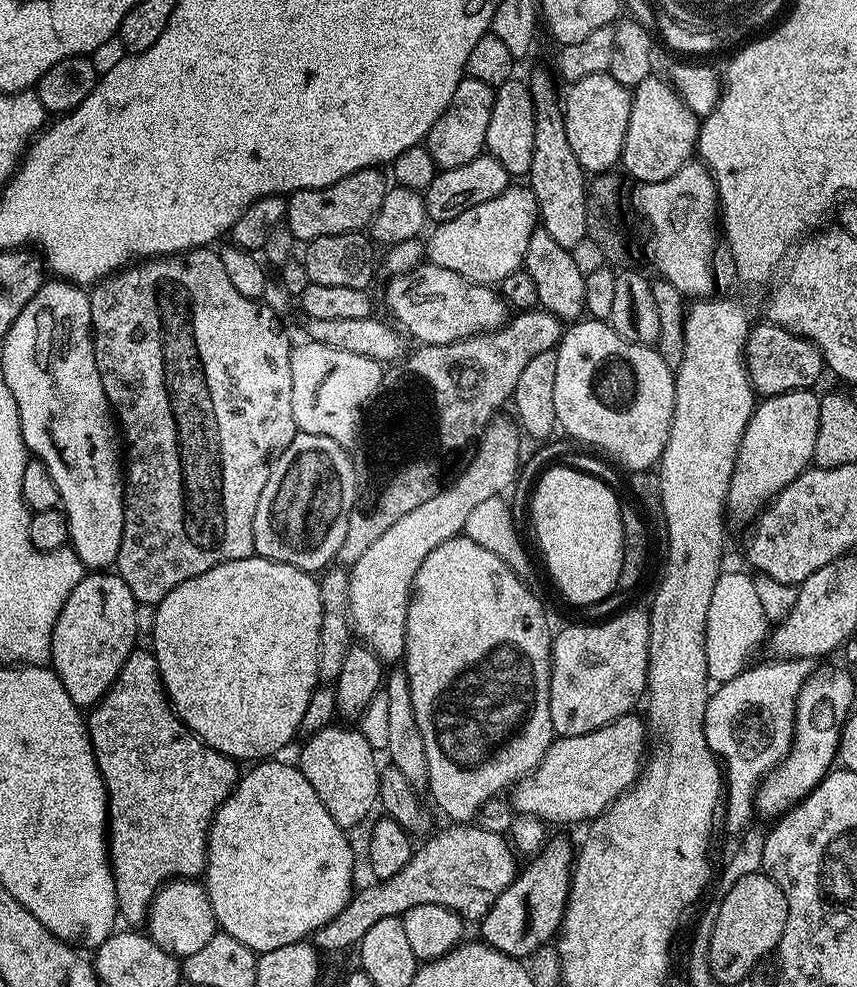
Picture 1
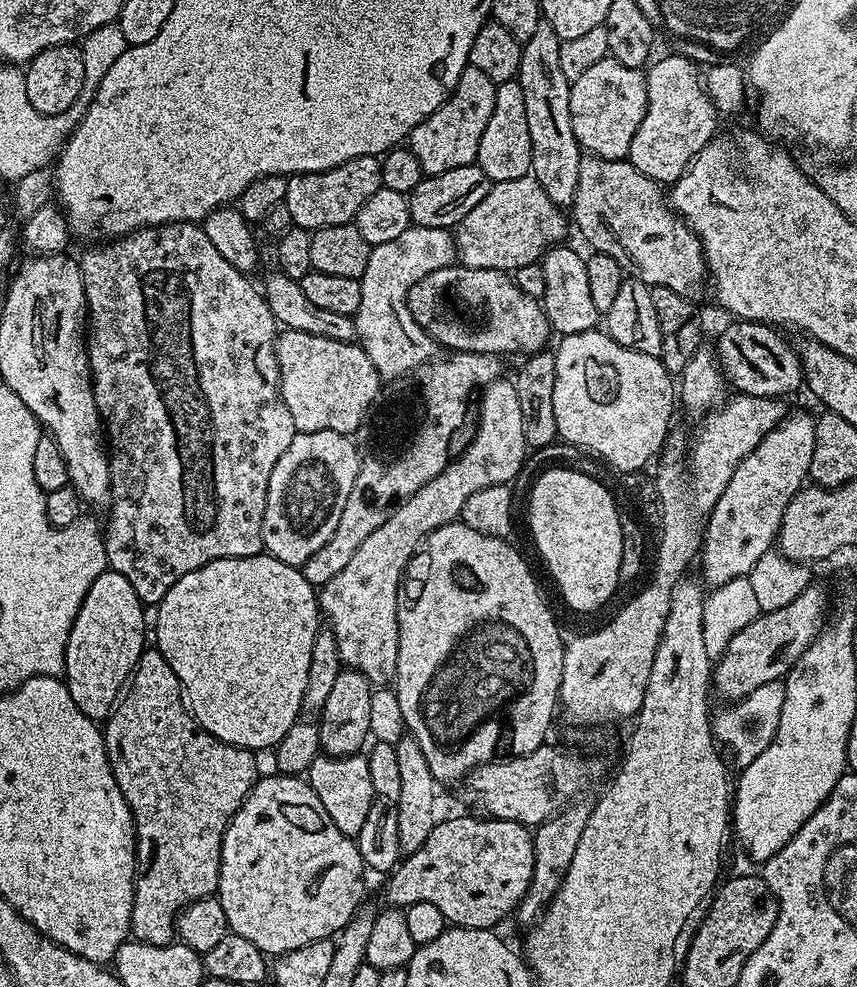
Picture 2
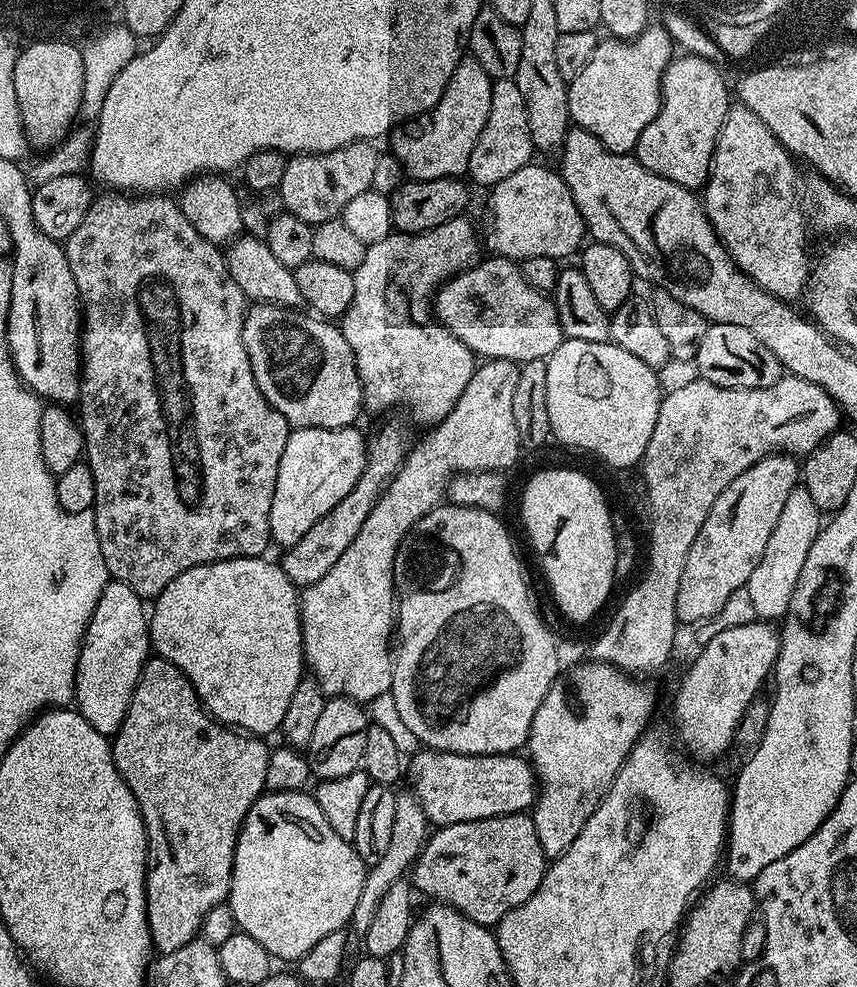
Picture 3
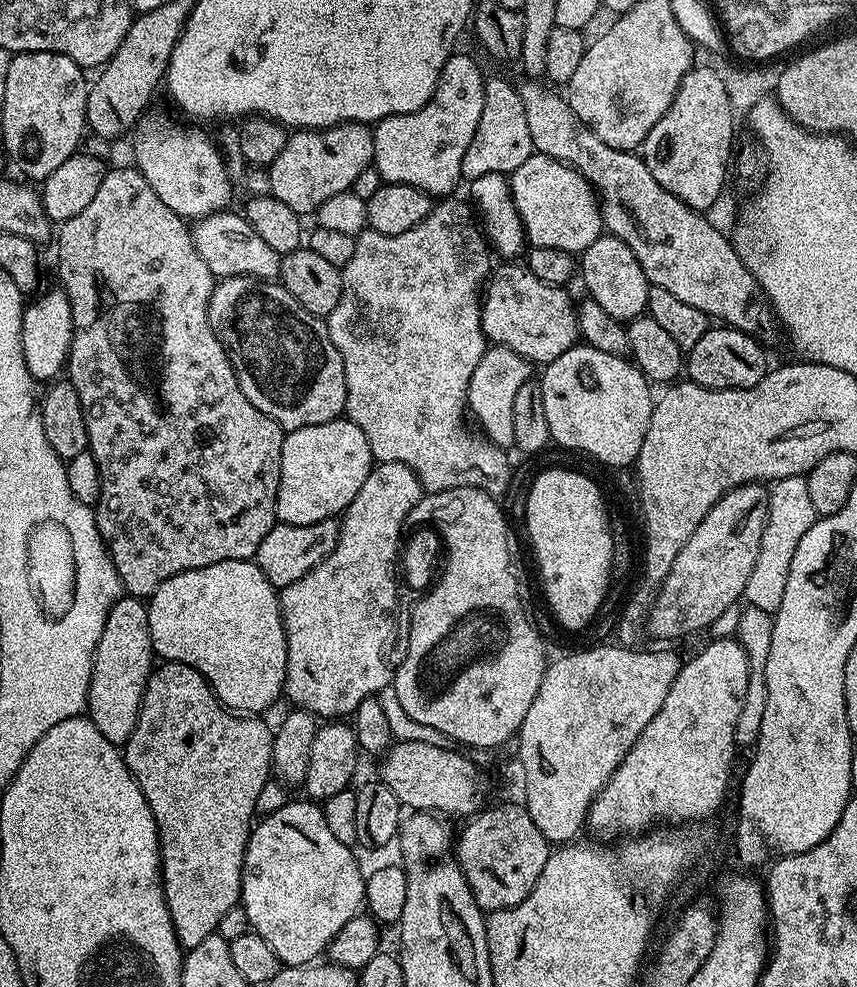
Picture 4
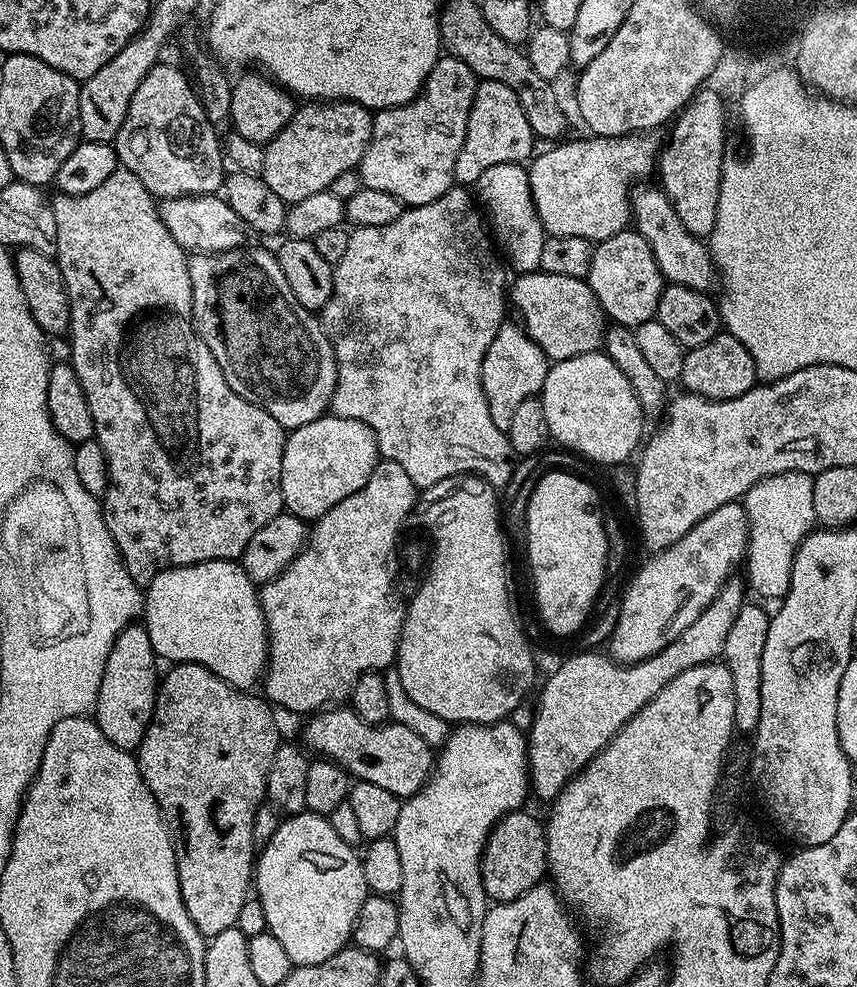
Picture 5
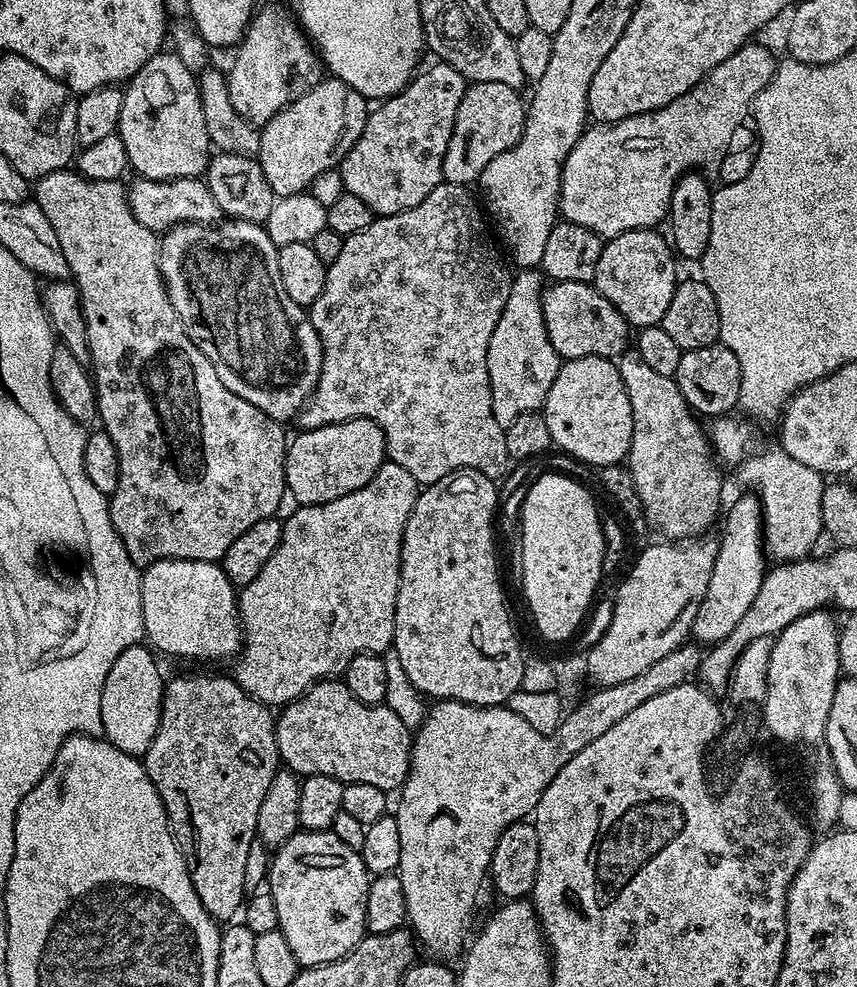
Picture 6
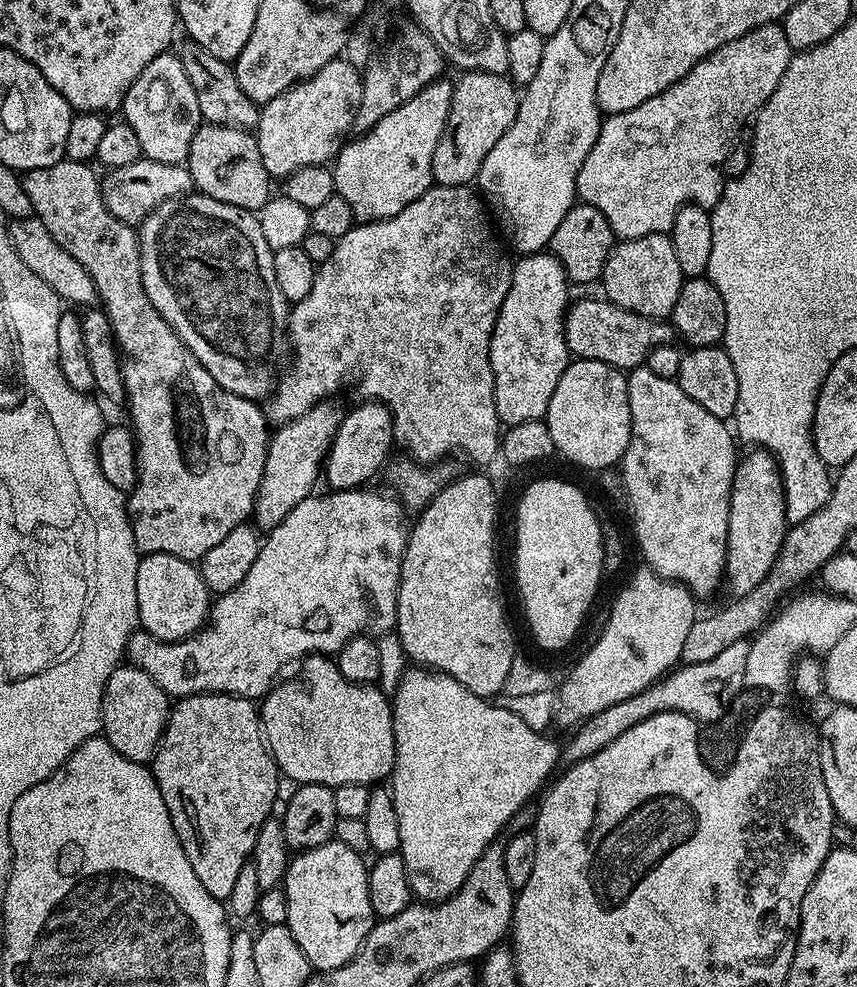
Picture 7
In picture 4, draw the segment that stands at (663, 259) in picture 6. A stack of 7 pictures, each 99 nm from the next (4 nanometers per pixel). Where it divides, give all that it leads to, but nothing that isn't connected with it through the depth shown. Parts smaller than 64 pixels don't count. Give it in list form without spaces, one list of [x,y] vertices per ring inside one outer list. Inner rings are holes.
[[[601,234],[591,246],[586,246],[586,250],[578,256],[578,276],[584,279],[584,288],[587,295],[610,318],[627,322],[637,320],[648,311],[648,289],[650,287],[646,274],[634,258],[634,250],[626,246],[617,236],[611,234]]]

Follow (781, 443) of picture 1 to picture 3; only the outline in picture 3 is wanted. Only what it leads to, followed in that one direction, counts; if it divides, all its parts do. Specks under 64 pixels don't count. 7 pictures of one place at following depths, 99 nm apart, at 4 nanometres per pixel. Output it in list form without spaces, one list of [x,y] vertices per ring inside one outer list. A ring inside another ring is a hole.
[[[777,454],[775,456],[767,456],[759,460],[754,466],[750,466],[750,470],[742,470],[742,474],[738,474],[738,478],[734,478],[734,482],[730,482],[730,486],[726,486],[726,490],[722,490],[722,494],[718,494],[710,514],[706,514],[706,522],[702,522],[702,530],[698,530],[698,538],[694,538],[694,546],[690,546],[690,554],[686,554],[686,566],[682,570],[682,582],[678,582],[676,619],[681,625],[693,624],[693,626],[699,626],[705,620],[711,620],[714,614],[718,614],[718,610],[722,610],[722,606],[726,606],[726,602],[729,600],[730,594],[734,594],[734,590],[747,585],[750,574],[754,574],[754,566],[758,566],[758,562],[762,558],[762,550],[766,550],[766,542],[770,542],[770,534],[774,534],[774,526],[778,526],[778,518],[782,514],[782,506],[786,506],[786,498],[790,498],[790,494],[798,487],[798,481],[801,479],[801,476],[801,465],[791,455]]]

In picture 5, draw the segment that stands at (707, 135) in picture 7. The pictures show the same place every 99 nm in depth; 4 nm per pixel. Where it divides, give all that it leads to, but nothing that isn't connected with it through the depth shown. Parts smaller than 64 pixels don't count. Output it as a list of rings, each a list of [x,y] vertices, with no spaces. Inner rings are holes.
[[[631,132],[628,136],[589,135],[588,140],[565,139],[553,143],[549,152],[542,153],[540,157],[537,155],[527,165],[526,171],[532,191],[532,204],[536,207],[545,233],[549,236],[586,238],[599,242],[625,231],[630,224],[630,193],[634,185],[640,182],[635,180],[640,180],[651,172],[653,175],[658,164],[662,140],[656,136],[659,135],[652,132]]]

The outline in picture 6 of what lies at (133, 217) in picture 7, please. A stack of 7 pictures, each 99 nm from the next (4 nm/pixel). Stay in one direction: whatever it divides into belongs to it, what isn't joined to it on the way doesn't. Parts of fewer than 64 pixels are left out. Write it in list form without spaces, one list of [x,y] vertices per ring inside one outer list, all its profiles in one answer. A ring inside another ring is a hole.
[[[187,176],[173,180],[133,179],[133,184],[127,185],[128,205],[142,222],[152,232],[163,234],[176,224],[207,224],[209,226],[221,219],[222,213],[218,202],[214,202],[214,194],[210,194],[207,183],[203,179]]]

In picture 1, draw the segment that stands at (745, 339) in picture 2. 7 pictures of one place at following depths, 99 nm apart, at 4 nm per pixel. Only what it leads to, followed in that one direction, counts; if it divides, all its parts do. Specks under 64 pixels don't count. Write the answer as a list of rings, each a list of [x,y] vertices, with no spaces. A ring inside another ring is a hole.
[[[763,323],[757,328],[755,325],[748,333],[746,363],[750,369],[753,389],[761,397],[766,397],[816,386],[812,384],[818,383],[820,375],[825,375],[826,372],[824,353],[820,351],[819,346],[780,324]]]

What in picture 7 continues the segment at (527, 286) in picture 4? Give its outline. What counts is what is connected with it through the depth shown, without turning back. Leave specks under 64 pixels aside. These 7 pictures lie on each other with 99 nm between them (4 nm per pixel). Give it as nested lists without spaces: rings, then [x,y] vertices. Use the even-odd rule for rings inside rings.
[[[607,298],[580,300],[569,307],[564,318],[564,337],[569,353],[578,360],[597,360],[611,368],[631,370],[645,363],[650,354],[663,344],[673,343],[674,329],[664,320],[651,320],[619,308]]]

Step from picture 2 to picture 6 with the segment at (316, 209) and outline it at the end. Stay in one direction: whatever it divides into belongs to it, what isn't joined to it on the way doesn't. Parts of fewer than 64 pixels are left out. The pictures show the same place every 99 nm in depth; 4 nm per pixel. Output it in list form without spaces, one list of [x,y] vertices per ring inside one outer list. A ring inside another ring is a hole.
[[[322,78],[309,92],[302,94],[294,102],[290,102],[270,122],[260,128],[260,150],[258,159],[262,166],[262,174],[266,174],[266,182],[270,182],[273,197],[289,196],[311,189],[314,178],[318,174],[326,174],[331,168],[339,169],[346,154],[362,138],[362,130],[368,121],[369,101],[365,100],[354,86],[346,86],[346,82],[335,78]]]

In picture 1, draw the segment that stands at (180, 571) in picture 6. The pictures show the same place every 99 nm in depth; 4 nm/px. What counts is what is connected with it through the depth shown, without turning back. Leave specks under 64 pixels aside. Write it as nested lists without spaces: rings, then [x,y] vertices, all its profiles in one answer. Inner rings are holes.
[[[253,554],[241,560],[219,564],[214,566],[214,570],[206,570],[206,574],[198,574],[182,582],[182,586],[170,590],[170,594],[166,594],[166,598],[162,598],[162,602],[155,605],[154,612],[156,617],[152,620],[150,651],[156,655],[164,691],[168,693],[168,700],[180,721],[205,744],[237,762],[259,762],[280,754],[280,751],[295,738],[296,732],[301,731],[300,723],[306,714],[306,708],[310,706],[310,698],[321,683],[318,660],[322,634],[322,594],[317,577],[311,572],[302,571],[301,568]]]

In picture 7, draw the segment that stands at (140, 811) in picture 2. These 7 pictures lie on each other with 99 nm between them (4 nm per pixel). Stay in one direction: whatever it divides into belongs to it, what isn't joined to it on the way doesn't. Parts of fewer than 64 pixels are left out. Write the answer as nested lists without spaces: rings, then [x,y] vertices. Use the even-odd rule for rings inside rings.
[[[203,692],[197,696],[185,696],[177,699],[171,705],[168,714],[168,724],[164,728],[164,737],[156,748],[156,755],[150,761],[152,776],[158,782],[158,790],[166,802],[166,810],[172,819],[174,830],[178,834],[181,846],[186,850],[186,858],[190,858],[190,866],[194,866],[194,874],[198,874],[198,882],[206,886],[206,891],[216,900],[227,901],[230,890],[234,890],[234,881],[244,864],[249,863],[254,842],[258,838],[258,830],[262,830],[262,822],[266,822],[272,815],[272,807],[276,804],[276,795],[280,792],[282,773],[276,767],[272,753],[264,742],[264,729],[260,727],[260,713],[257,705],[245,696],[227,696],[224,692]]]

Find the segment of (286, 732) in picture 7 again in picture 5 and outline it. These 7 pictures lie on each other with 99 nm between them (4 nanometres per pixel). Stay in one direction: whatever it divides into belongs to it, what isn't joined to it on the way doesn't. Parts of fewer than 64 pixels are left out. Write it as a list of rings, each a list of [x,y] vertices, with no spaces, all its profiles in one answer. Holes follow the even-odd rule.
[[[348,706],[321,710],[309,715],[307,720],[303,743],[313,753],[316,751],[317,757],[327,758],[343,766],[349,777],[374,782],[374,786],[383,786],[390,790],[390,794],[407,798],[414,795],[432,775],[433,745],[422,742],[422,738],[418,738],[418,734],[414,734],[414,730],[407,726],[395,722],[367,724]]]

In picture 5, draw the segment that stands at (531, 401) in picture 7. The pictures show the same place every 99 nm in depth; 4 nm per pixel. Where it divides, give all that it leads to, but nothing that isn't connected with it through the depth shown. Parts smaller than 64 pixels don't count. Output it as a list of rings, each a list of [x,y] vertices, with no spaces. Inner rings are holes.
[[[519,323],[500,325],[498,334],[494,334],[494,342],[490,342],[490,350],[486,350],[482,358],[482,390],[486,394],[494,426],[506,430],[514,418],[518,402],[526,402],[543,393],[548,371],[548,355],[531,340]]]

